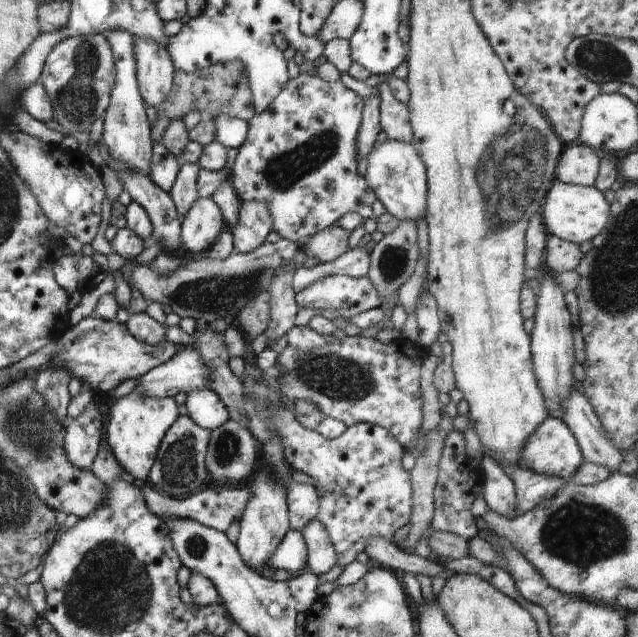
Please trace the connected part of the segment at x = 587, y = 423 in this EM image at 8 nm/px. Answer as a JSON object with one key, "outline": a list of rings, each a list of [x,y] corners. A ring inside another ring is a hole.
{"outline":[[[574,388],[569,399],[565,399],[565,411],[561,420],[579,441],[584,462],[607,467],[611,474],[617,472],[621,466],[620,449],[609,439],[591,401],[579,388]]]}

